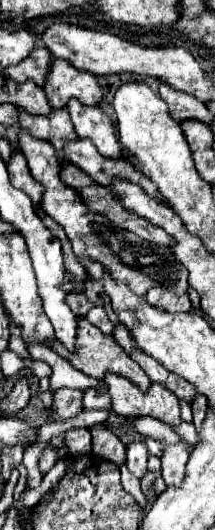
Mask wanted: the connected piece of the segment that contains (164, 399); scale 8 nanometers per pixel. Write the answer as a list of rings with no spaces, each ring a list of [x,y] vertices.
[[[108,372],[104,376],[104,382],[108,386],[108,394],[112,396],[112,410],[118,416],[154,416],[166,424],[180,424],[180,406],[178,406],[178,398],[172,390],[168,390],[164,384],[160,382],[152,382],[150,388],[146,392],[142,392],[138,386],[134,386],[134,382],[130,382],[124,376],[112,374]]]

